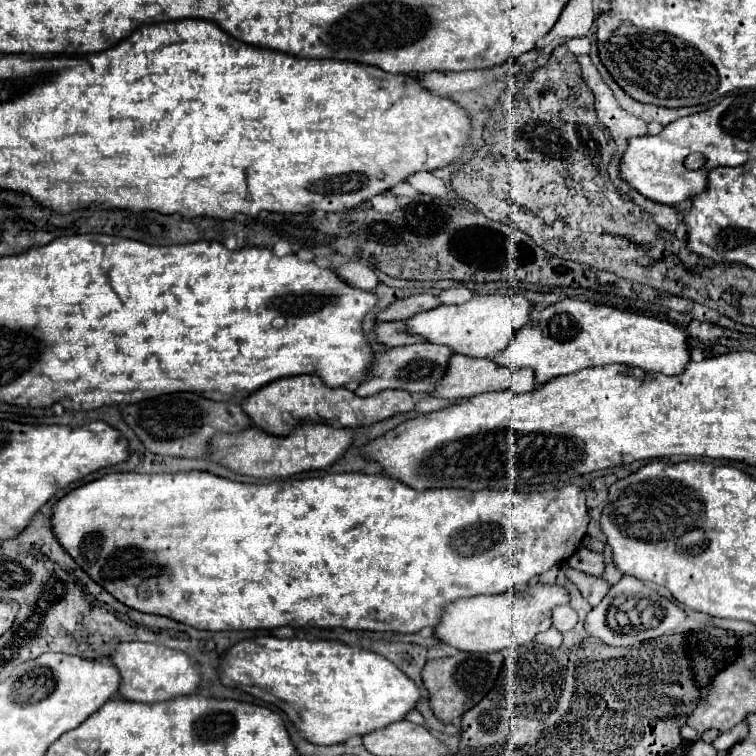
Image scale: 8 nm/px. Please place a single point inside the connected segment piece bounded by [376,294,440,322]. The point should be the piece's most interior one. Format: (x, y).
(401, 309)

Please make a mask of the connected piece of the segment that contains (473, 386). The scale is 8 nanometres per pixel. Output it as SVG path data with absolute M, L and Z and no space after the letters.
M454 354L448 360L446 374L442 380L438 380L432 396L434 398L446 398L446 400L458 400L458 398L472 398L476 394L484 392L496 392L496 390L514 390L514 392L532 392L540 384L534 382L532 370L528 368L504 368L492 362L490 358L470 358L470 356L460 356Z

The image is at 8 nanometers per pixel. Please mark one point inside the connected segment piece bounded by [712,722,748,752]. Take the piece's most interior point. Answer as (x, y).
(724, 741)

